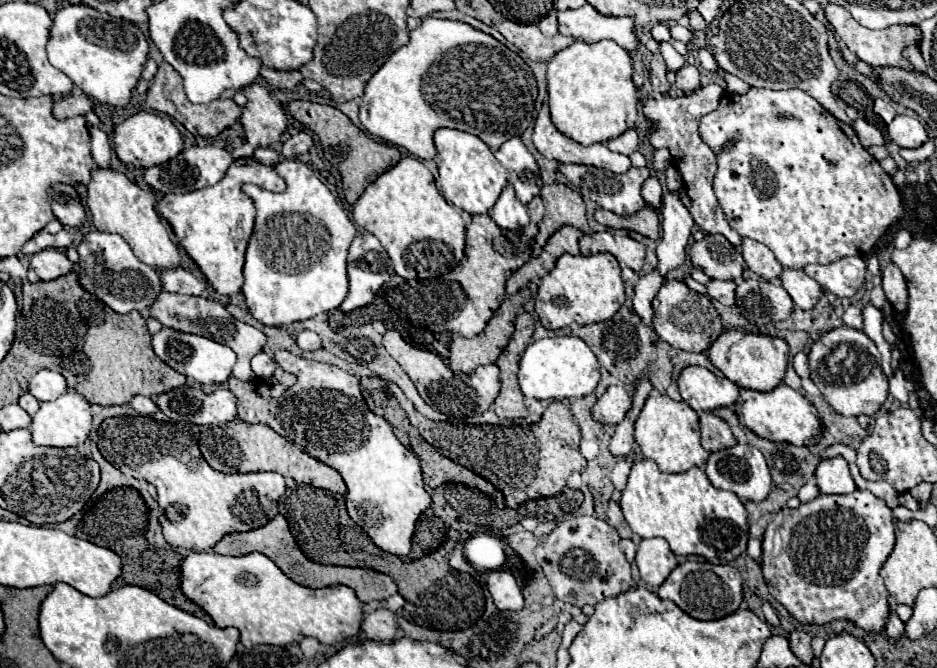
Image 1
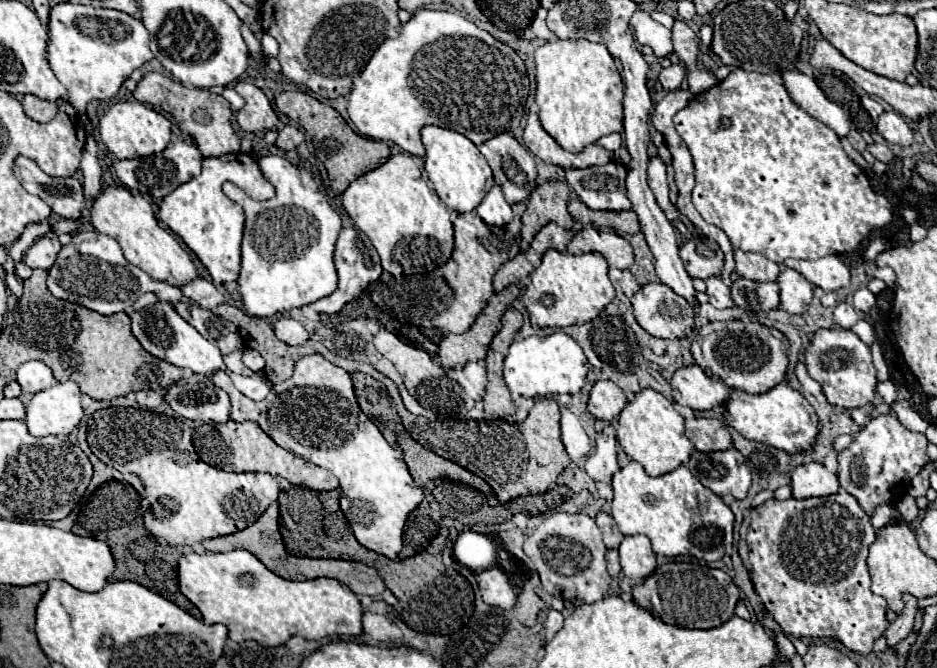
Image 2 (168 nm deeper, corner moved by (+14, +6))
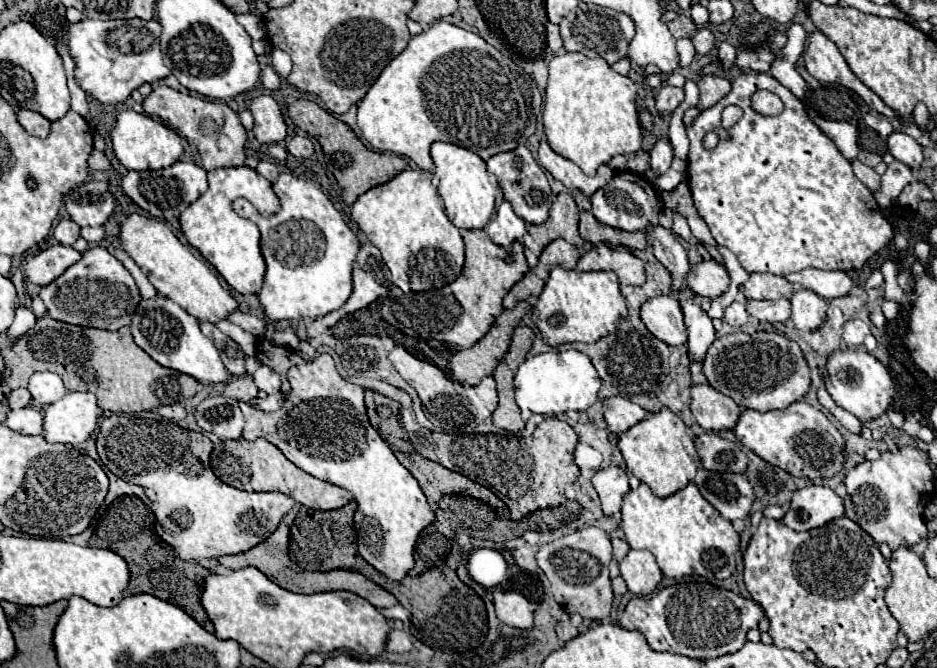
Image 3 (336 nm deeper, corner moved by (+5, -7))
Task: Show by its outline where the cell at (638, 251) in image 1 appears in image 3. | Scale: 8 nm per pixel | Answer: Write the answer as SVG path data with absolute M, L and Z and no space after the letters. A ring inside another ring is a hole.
M605 243L595 245L587 251L577 267L577 271L615 271L621 285L641 285L645 281L645 267L639 257L629 251L611 249Z

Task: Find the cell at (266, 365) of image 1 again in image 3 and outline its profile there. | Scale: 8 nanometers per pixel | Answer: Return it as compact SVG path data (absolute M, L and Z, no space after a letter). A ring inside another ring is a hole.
M261 365L257 371L255 371L255 383L257 383L257 387L261 389L261 391L265 391L265 393L277 393L279 389L281 389L281 379L279 379L279 375L271 369L271 367L267 367L267 365Z

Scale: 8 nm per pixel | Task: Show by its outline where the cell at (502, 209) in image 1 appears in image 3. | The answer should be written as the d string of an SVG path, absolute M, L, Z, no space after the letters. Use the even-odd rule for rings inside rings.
M503 201L499 205L495 217L485 227L485 231L487 231L487 235L491 237L493 243L507 247L507 245L511 245L513 241L517 241L525 235L527 223L513 213L509 201Z

